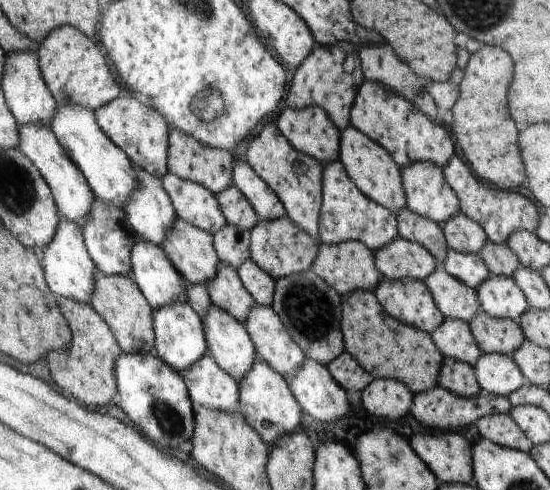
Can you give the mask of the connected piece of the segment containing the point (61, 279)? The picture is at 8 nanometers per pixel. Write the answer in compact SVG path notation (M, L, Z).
M62 219L56 238L43 252L42 264L45 265L46 280L50 282L50 288L54 288L54 294L77 303L92 303L96 292L94 261L89 255L84 233L78 224Z

